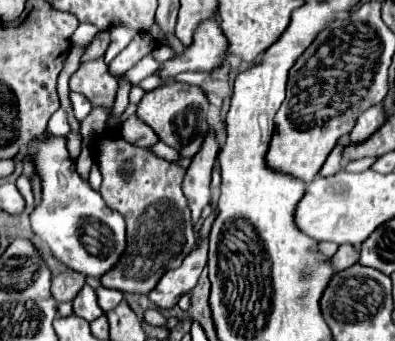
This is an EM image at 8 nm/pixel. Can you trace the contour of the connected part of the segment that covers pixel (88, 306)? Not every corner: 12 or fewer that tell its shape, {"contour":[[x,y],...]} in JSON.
{"contour":[[82,286],[74,298],[74,314],[92,322],[104,314],[94,288]]}

